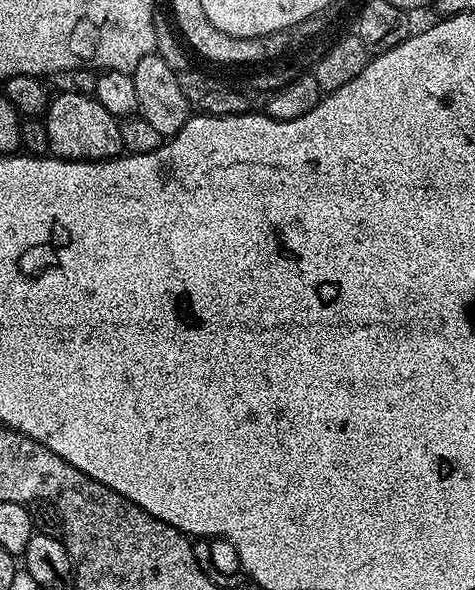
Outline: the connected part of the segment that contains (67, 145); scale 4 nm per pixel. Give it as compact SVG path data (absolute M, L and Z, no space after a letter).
M58 92L47 104L45 124L50 154L60 159L110 159L123 151L120 120L98 103L94 95Z

